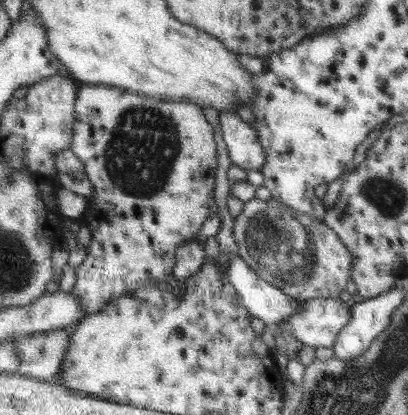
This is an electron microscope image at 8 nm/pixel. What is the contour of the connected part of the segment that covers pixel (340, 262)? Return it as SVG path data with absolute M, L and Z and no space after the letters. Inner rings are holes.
M251 199L244 204L240 215L233 221L233 235L237 241L240 258L264 281L283 291L288 297L305 303L312 299L338 298L346 290L351 277L352 255L333 229L324 222L313 220L309 215L294 211L274 199Z

